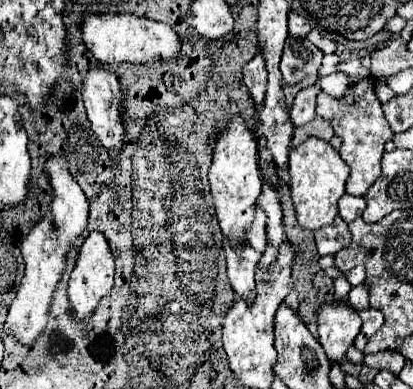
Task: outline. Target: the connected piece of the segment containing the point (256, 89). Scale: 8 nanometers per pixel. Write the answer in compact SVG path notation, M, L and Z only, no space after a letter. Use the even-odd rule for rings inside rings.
M258 52L244 68L242 68L242 74L244 74L244 84L248 86L252 98L256 104L260 104L266 96L266 58L262 58L262 52Z

